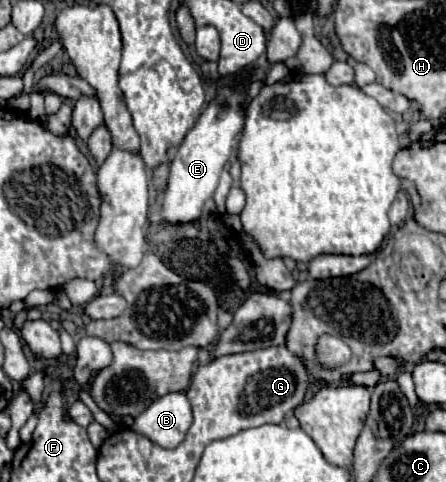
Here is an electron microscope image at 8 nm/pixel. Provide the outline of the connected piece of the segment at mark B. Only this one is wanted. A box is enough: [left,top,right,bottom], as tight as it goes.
[130,392,192,448]

